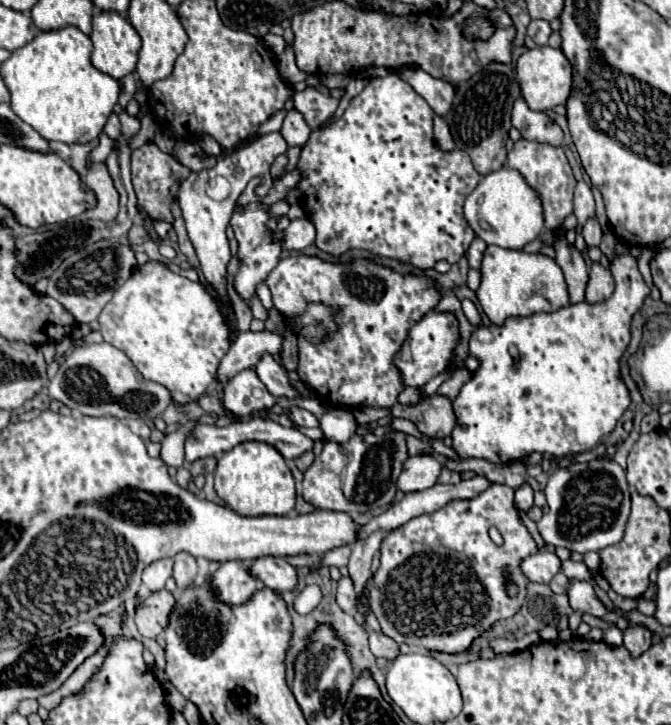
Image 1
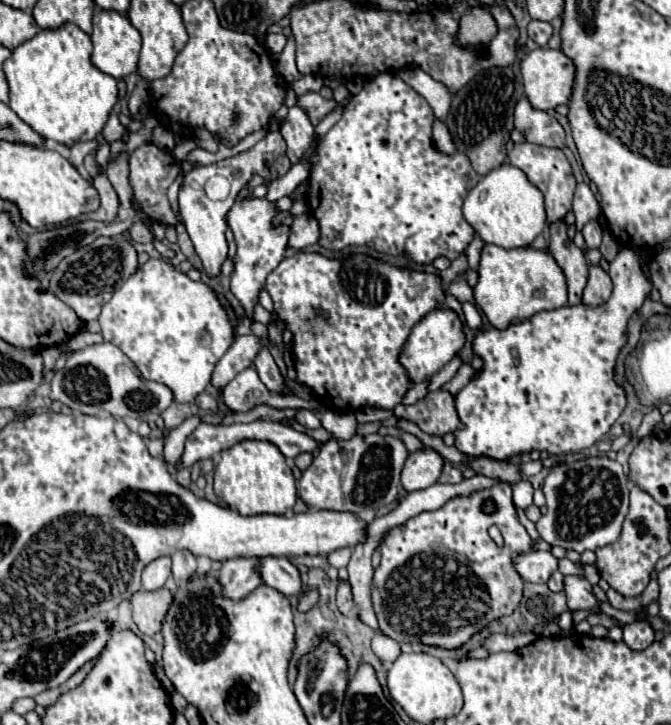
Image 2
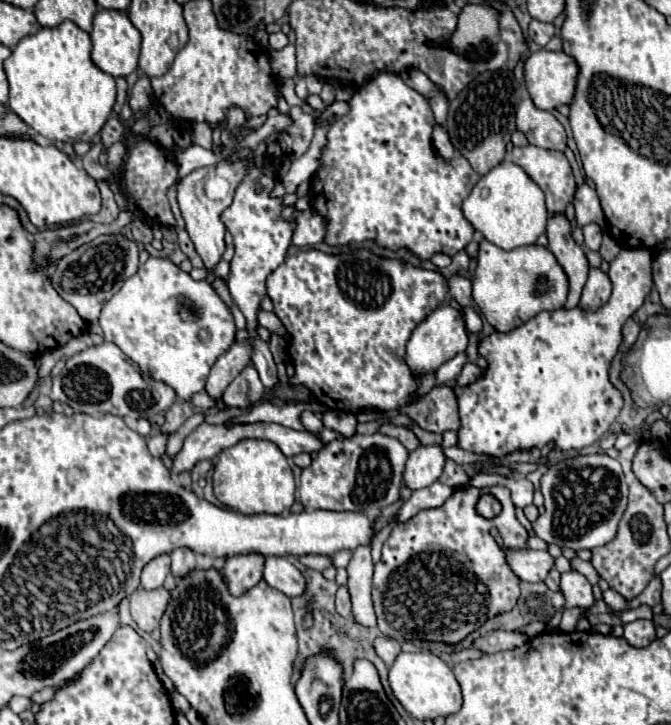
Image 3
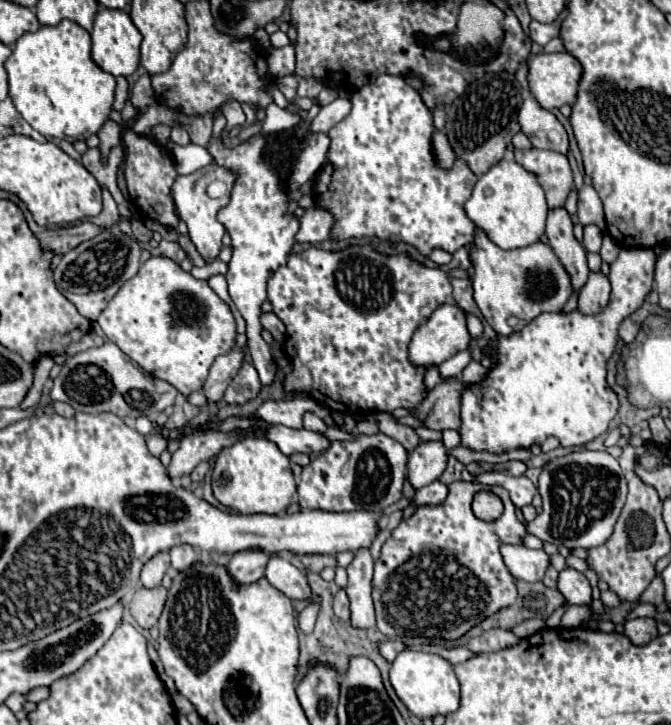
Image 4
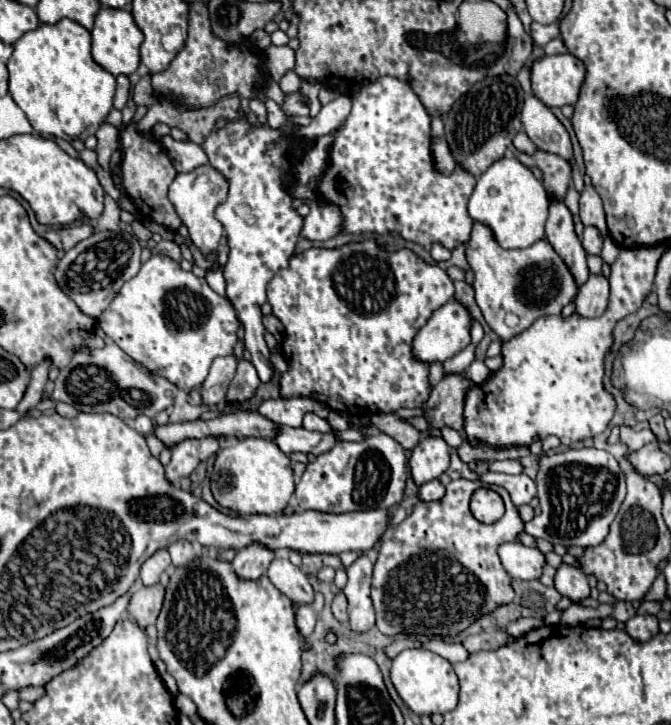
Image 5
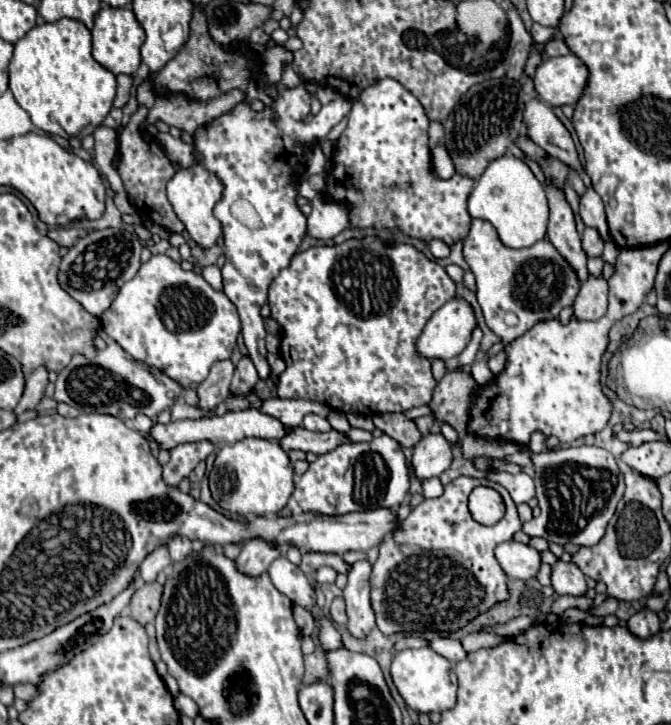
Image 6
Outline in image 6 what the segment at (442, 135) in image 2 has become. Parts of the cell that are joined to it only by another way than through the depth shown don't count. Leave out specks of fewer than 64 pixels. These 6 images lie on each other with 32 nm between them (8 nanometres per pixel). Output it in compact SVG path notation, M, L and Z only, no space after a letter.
M440 144L432 150L432 172L440 180L448 180L456 172L452 168L452 160L448 160L448 152L444 152L444 144Z

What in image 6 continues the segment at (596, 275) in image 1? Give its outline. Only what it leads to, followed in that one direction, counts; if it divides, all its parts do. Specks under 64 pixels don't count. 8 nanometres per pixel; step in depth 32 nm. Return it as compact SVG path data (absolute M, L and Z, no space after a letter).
M588 276L572 304L576 320L598 320L608 308L608 282L604 278Z

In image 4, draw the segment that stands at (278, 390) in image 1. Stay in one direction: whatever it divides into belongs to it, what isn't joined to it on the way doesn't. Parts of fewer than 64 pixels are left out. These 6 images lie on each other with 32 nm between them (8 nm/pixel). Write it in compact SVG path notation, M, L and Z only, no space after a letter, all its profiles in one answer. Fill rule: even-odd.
M256 132L248 140L242 140L234 148L224 146L222 138L210 138L206 150L212 154L216 166L230 170L236 178L230 202L218 212L218 220L224 224L232 240L232 258L226 272L228 294L246 320L246 348L250 352L252 364L258 370L262 384L270 384L274 380L276 366L274 360L270 360L270 346L262 340L260 306L266 300L268 278L286 264L286 258L296 242L296 232L300 228L300 218L288 212L288 194L282 188L284 176L280 174L282 166L296 160L296 154L294 148L290 148L288 140L282 140L280 134L264 136L260 132ZM268 146L276 146L278 152L270 154Z

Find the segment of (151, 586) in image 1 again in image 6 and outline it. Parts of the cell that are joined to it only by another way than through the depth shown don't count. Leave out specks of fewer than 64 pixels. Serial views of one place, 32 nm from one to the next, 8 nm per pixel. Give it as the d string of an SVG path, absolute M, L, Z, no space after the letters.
M158 546L156 550L152 550L140 564L140 576L144 582L148 580L156 580L158 572L166 566L170 566L170 554L168 554L168 548L166 546Z

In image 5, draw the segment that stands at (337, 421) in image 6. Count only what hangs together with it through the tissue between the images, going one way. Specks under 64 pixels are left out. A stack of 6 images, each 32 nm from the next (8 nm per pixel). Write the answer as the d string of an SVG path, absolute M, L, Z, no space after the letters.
M332 410L330 414L328 414L328 422L330 422L330 426L334 428L334 430L348 430L348 418L344 416L344 414L340 414L340 412L336 412L336 410Z

